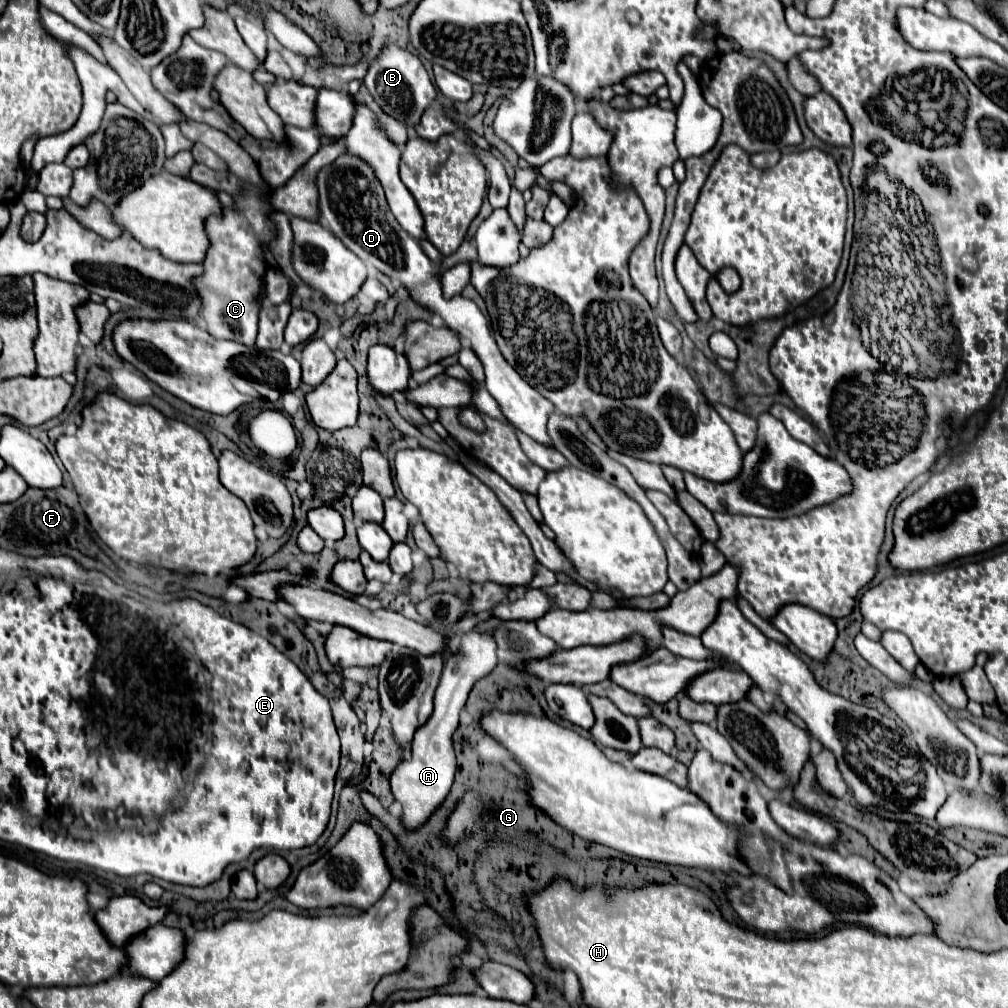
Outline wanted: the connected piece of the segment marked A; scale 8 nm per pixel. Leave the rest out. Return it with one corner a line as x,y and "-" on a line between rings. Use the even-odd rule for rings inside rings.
477,628
469,630
461,636
461,642
451,656
445,660
445,668
441,674
441,682
435,692
435,710
427,724
415,732
413,746
411,746
411,760
403,760
395,772
391,774
391,790
395,800
403,806
403,824
409,830
421,826
431,812
445,800
453,776
455,776
455,752
451,736
459,724
459,712
465,706
467,694
473,684
487,676
497,664
497,646
489,632
479,632

